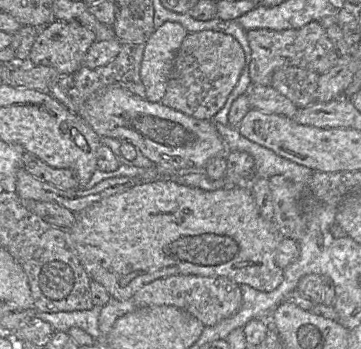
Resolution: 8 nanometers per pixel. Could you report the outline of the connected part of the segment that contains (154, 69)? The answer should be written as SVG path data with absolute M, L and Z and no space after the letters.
M166 22L145 43L140 78L148 101L161 102L163 99L176 53L187 34L181 24Z

